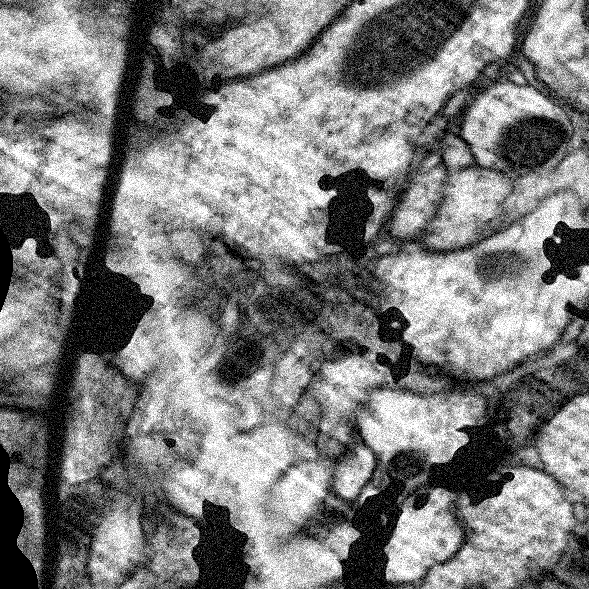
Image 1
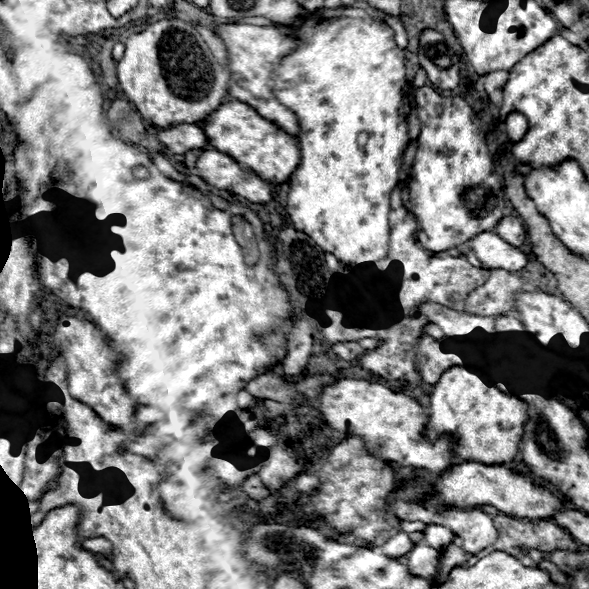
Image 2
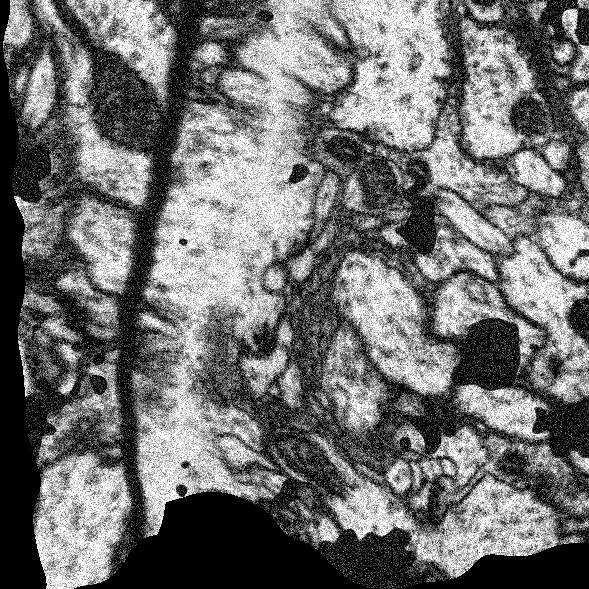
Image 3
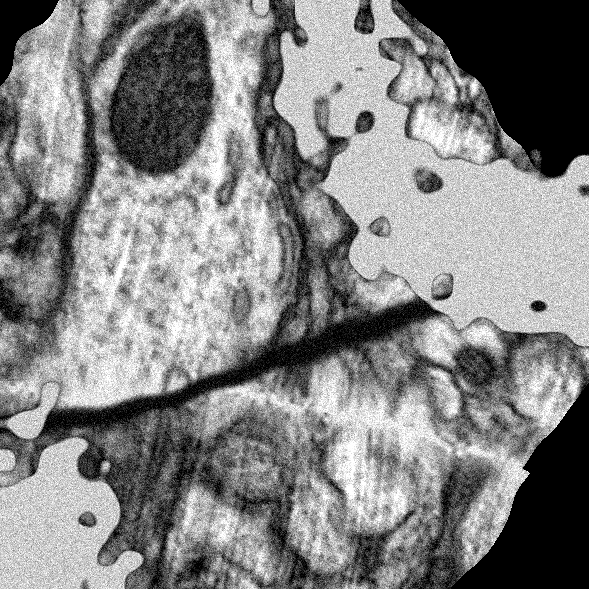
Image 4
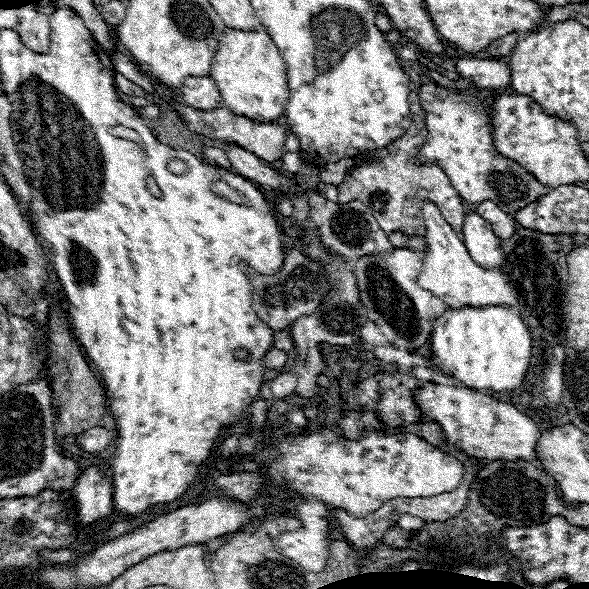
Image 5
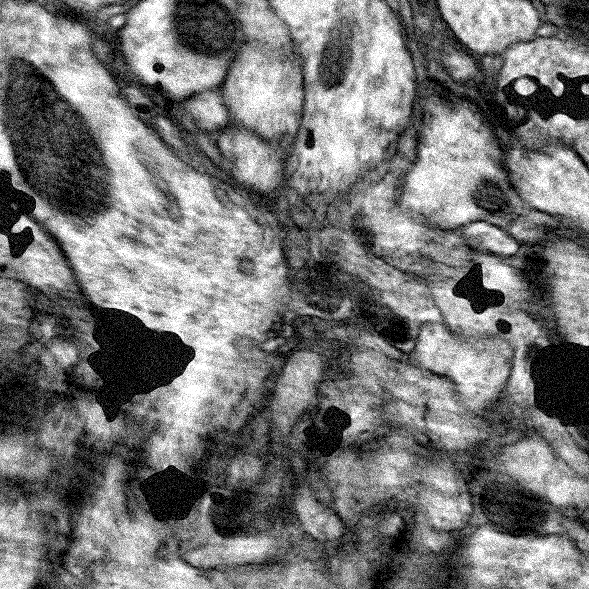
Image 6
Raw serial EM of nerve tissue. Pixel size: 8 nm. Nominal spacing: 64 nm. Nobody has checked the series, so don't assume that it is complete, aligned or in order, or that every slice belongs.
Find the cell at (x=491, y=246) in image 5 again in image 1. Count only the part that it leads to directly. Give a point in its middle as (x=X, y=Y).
(x=297, y=498)

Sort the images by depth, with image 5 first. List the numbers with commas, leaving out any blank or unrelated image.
5, 4, 6, 1, 3, 2

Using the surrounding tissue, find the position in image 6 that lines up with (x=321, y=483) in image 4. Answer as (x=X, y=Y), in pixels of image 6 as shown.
(x=432, y=381)

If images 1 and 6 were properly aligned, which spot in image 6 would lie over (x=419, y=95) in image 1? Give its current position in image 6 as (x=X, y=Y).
(x=119, y=140)

